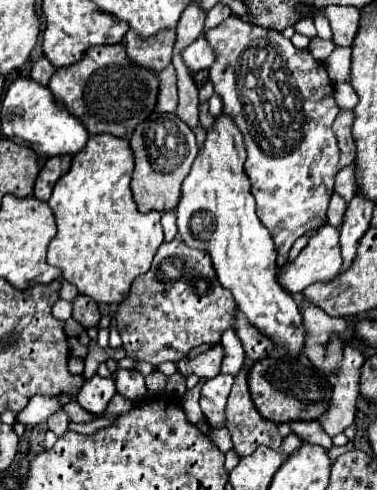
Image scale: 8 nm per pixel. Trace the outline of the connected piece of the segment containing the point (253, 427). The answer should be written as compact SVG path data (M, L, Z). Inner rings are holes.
M246 362L246 366L234 378L226 408L226 428L230 430L234 450L240 457L252 454L260 445L280 450L282 442L282 436L278 434L278 424L262 418L254 408L248 390L248 370L250 362Z

